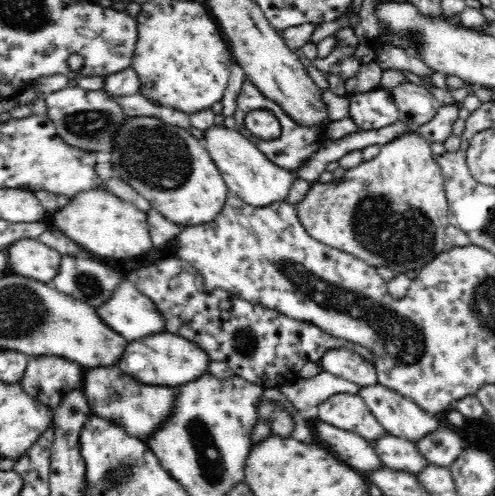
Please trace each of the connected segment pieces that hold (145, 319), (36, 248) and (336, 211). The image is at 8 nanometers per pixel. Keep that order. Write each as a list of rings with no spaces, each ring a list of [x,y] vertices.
[[[125,277],[110,298],[96,307],[102,321],[129,342],[166,331],[156,304]]]
[[[37,239],[16,240],[6,248],[9,273],[51,283],[61,266],[61,254]]]
[[[406,132],[398,135],[394,141],[381,145],[379,149],[378,155],[373,159],[362,162],[360,166],[346,170],[341,178],[332,183],[320,183],[320,181],[316,180],[310,181],[310,188],[307,194],[300,202],[295,204],[298,218],[306,232],[318,242],[327,244],[332,248],[337,248],[342,252],[347,252],[349,255],[354,255],[355,258],[364,260],[364,262],[372,267],[388,267],[390,270],[393,270],[395,275],[406,274],[409,270],[420,271],[441,252],[448,250],[448,240],[446,238],[446,228],[449,225],[448,203],[440,165],[438,165],[438,161],[432,155],[430,142],[417,132]]]

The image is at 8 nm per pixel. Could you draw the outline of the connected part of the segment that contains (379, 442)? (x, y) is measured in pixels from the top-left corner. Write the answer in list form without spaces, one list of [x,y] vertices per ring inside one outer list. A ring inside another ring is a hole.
[[[386,433],[377,438],[373,443],[383,467],[417,476],[426,466],[431,465],[420,454],[416,445],[404,437],[397,437]]]

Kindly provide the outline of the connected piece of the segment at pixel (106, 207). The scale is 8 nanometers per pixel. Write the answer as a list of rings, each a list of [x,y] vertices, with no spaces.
[[[96,187],[83,190],[78,196],[73,196],[63,208],[64,210],[57,208],[49,214],[51,226],[56,226],[100,260],[112,258],[122,263],[154,248],[146,214],[106,189]]]

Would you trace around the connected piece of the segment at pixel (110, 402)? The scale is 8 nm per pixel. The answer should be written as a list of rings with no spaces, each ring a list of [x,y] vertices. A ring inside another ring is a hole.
[[[116,365],[106,368],[89,367],[83,374],[83,393],[89,402],[94,415],[106,418],[114,424],[121,426],[130,436],[138,437],[144,441],[166,420],[172,412],[177,387],[150,386],[134,380]]]

